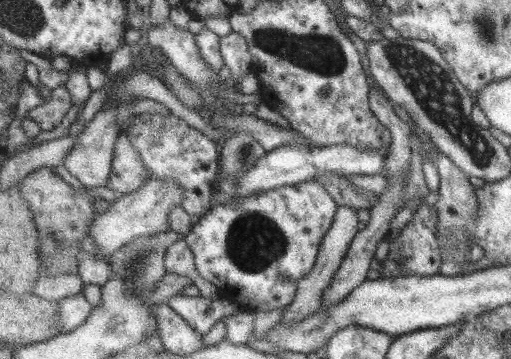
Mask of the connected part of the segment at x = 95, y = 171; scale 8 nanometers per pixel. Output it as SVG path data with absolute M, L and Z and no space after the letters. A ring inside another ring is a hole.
M115 104L109 108L99 109L87 122L87 127L74 138L74 143L70 146L68 155L61 165L78 180L82 187L105 186L111 172L113 147L119 133L120 128L116 125Z

